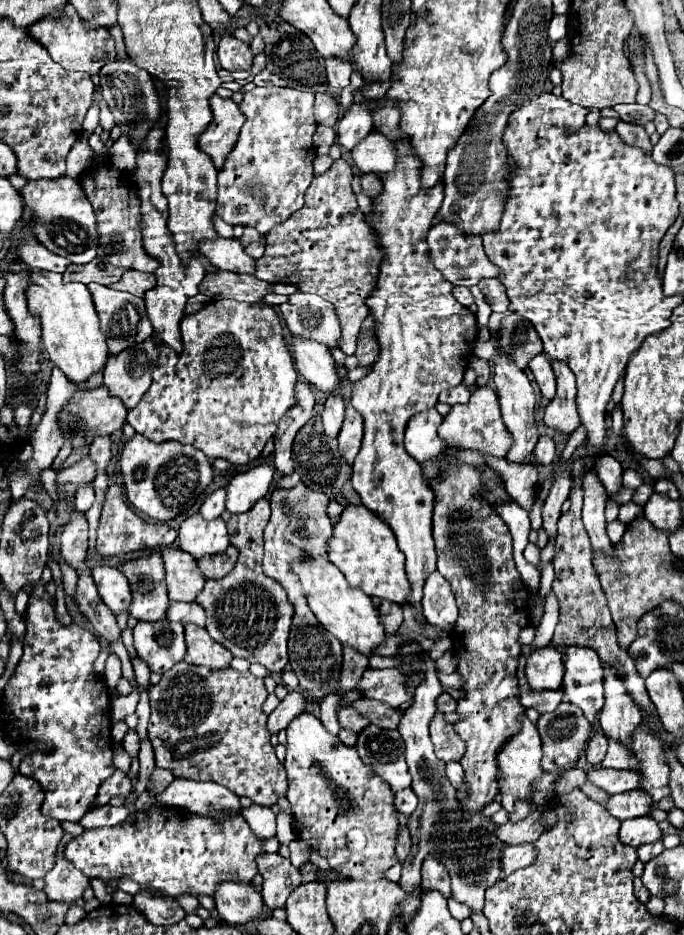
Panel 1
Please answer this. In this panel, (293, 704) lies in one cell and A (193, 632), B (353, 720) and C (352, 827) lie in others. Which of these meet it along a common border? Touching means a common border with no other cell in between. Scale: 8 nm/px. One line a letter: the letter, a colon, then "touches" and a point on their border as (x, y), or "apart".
A: apart
B: apart
C: touches (296, 716)

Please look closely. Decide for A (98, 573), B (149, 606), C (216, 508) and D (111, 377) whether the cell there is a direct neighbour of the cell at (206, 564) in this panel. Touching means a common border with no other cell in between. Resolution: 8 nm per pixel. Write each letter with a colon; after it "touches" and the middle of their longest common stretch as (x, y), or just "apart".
A: apart
B: apart
C: apart
D: apart

